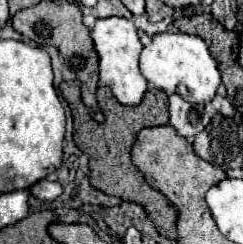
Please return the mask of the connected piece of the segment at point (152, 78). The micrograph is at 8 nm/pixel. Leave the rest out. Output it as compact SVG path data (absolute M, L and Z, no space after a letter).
M180 32L152 36L152 42L144 46L140 54L140 72L144 74L150 86L164 90L166 94L178 94L190 104L212 102L218 92L218 86L222 84L222 74L206 42L200 36L188 36Z

